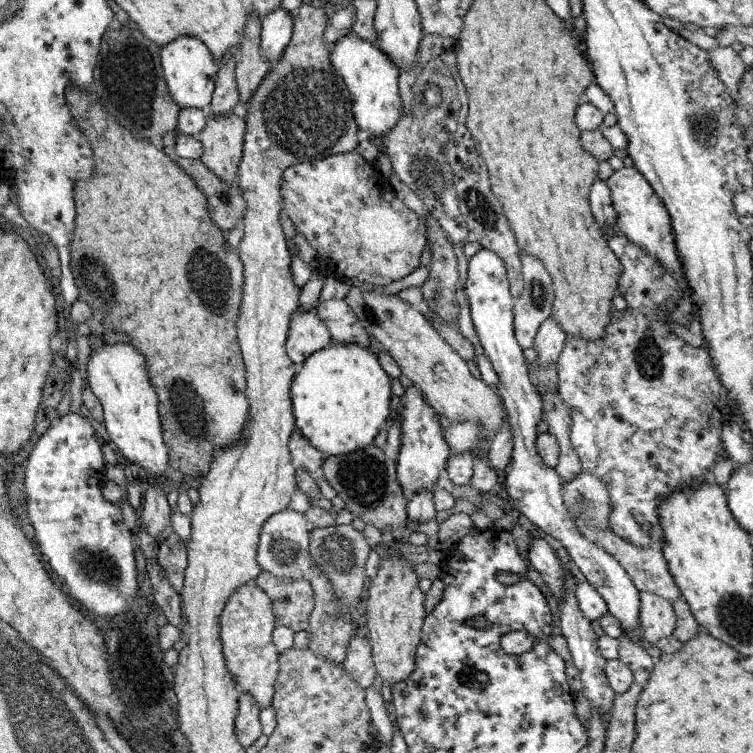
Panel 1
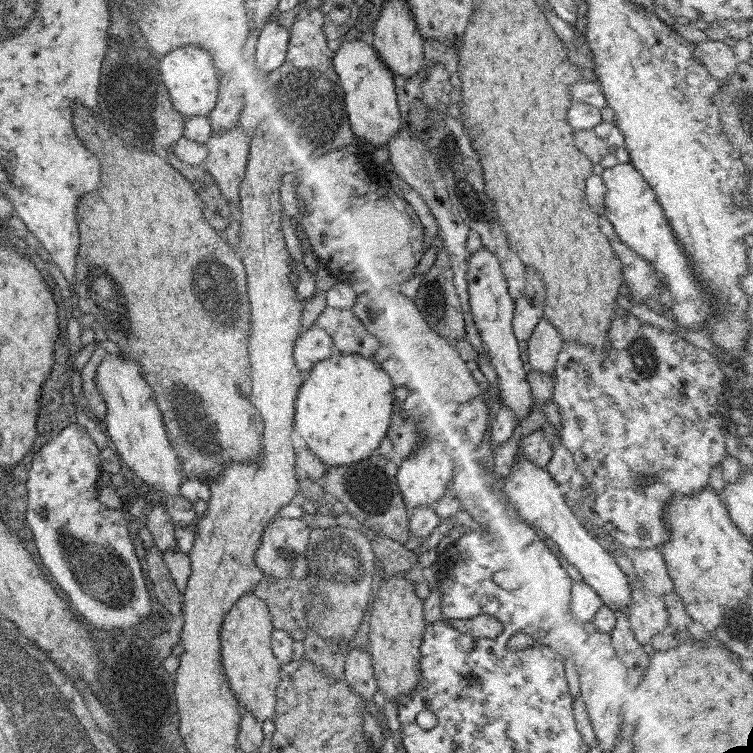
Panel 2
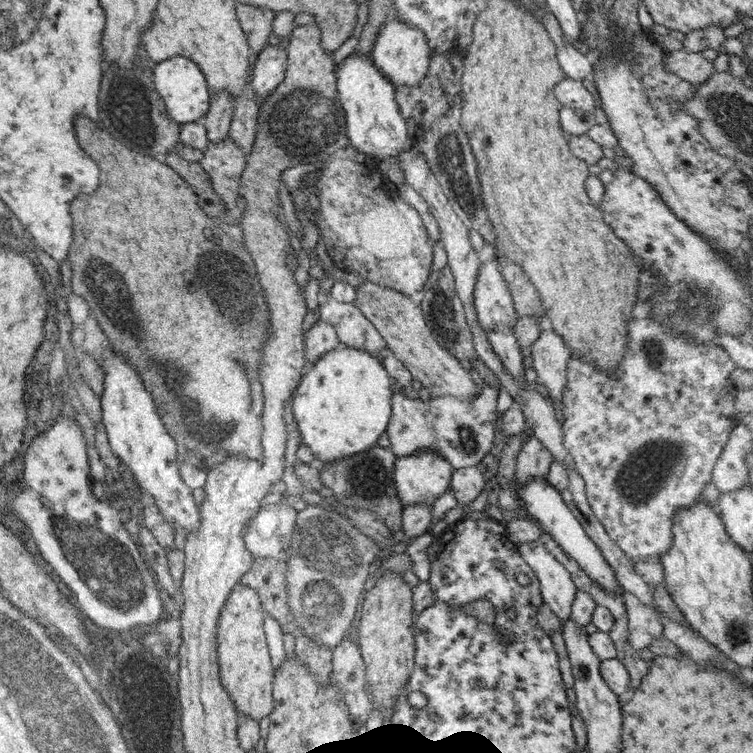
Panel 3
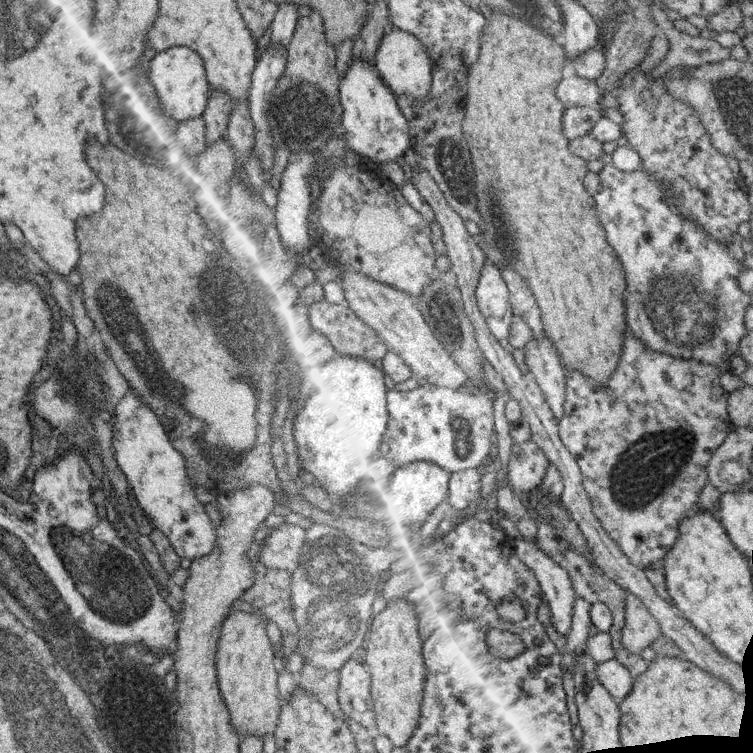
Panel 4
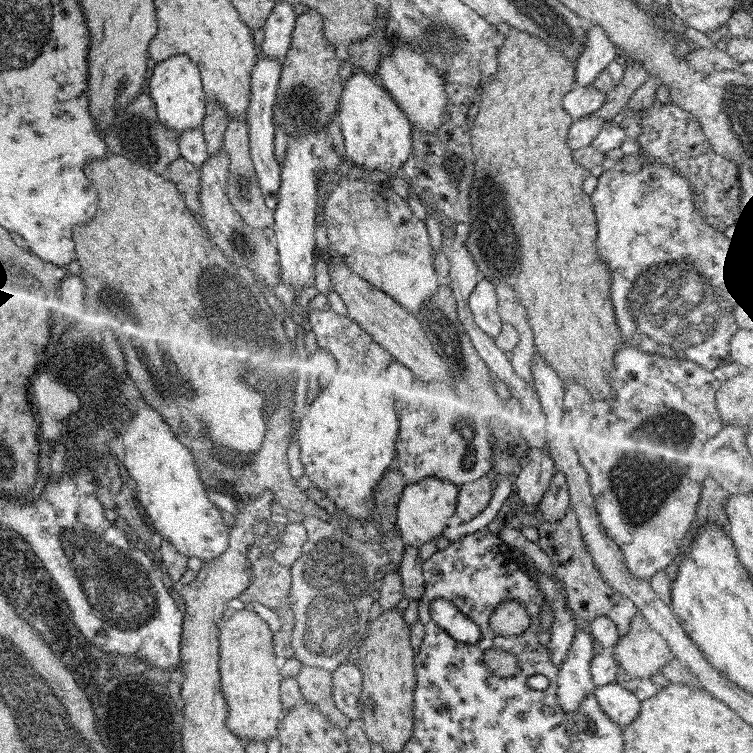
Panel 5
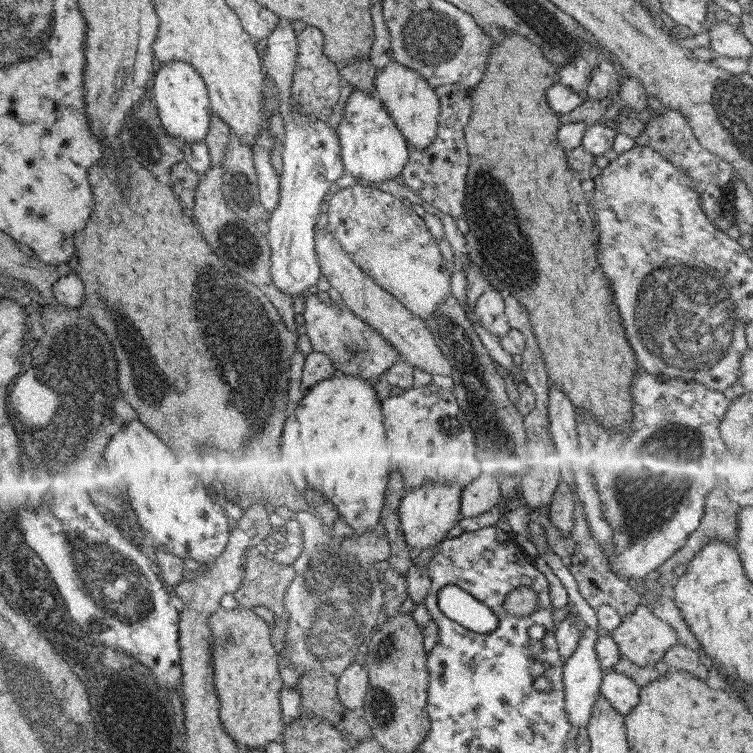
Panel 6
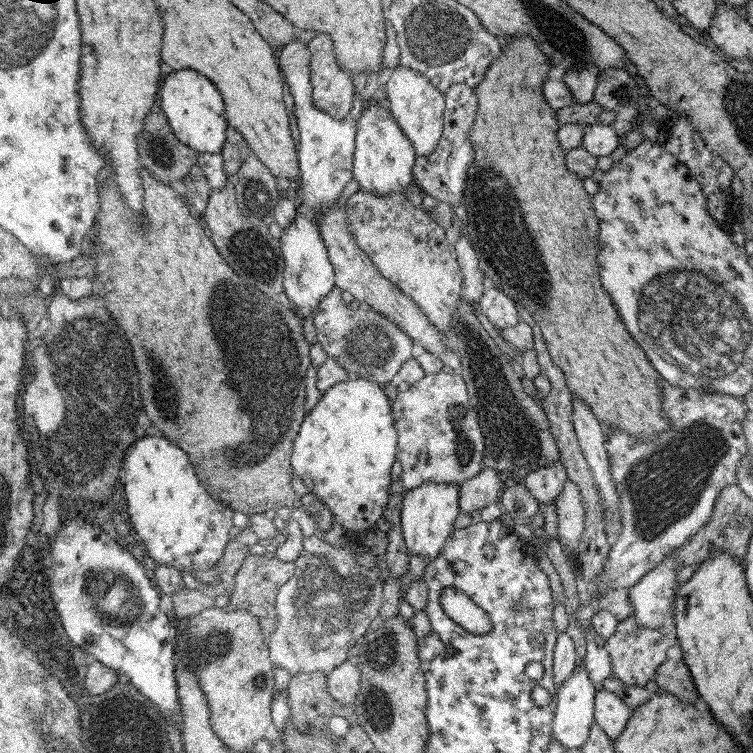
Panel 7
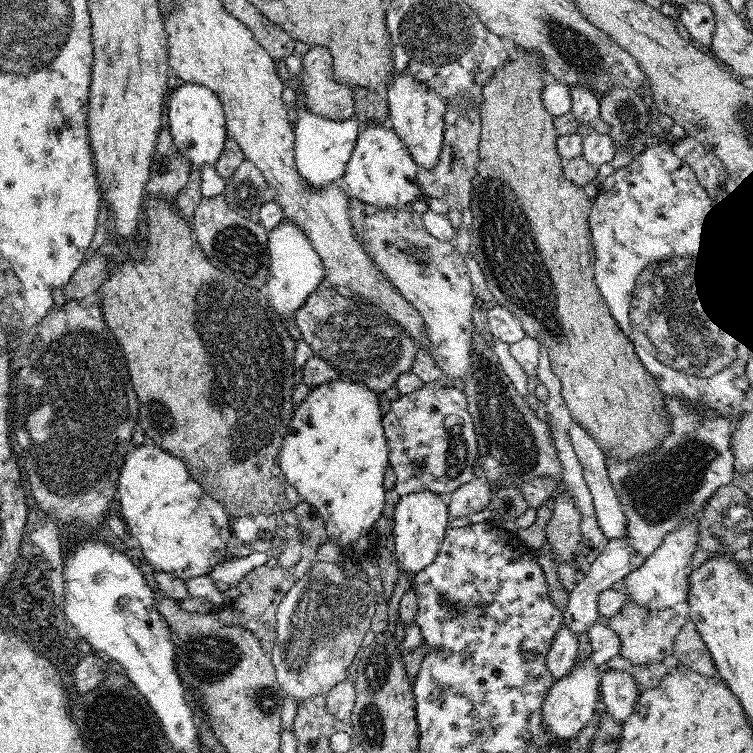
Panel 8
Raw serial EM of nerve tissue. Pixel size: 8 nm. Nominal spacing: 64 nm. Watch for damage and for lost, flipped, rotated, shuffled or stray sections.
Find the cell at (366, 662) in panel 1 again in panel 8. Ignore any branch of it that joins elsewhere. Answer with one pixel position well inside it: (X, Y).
(340, 701)

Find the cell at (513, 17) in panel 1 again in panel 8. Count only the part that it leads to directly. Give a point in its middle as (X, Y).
(532, 236)

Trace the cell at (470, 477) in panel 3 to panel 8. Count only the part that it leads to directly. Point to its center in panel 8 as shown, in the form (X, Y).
(474, 496)

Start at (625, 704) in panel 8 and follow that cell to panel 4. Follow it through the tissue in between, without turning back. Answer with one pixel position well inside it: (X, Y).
(614, 677)

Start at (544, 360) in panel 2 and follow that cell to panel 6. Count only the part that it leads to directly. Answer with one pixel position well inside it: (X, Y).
(560, 410)

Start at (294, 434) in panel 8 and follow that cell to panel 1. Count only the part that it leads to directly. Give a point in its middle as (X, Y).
(340, 397)

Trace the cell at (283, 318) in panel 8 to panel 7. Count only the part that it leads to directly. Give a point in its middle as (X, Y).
(325, 148)

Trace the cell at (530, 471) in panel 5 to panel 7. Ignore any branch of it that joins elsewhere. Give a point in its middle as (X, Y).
(544, 484)

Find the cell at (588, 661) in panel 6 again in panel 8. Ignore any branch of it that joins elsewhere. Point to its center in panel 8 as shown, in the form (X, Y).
(567, 710)

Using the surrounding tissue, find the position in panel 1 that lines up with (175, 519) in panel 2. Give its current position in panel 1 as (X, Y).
(172, 515)

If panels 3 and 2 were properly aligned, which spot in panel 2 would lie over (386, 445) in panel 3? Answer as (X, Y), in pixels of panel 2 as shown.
(389, 457)

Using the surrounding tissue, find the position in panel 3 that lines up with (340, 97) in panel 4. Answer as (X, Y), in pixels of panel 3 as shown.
(339, 105)

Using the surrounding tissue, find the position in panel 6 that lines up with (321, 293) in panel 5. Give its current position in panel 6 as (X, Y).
(317, 288)

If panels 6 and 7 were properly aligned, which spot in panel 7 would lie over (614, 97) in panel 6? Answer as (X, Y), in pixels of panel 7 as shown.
(619, 93)

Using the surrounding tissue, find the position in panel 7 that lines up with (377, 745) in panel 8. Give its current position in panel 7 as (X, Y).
(383, 734)

